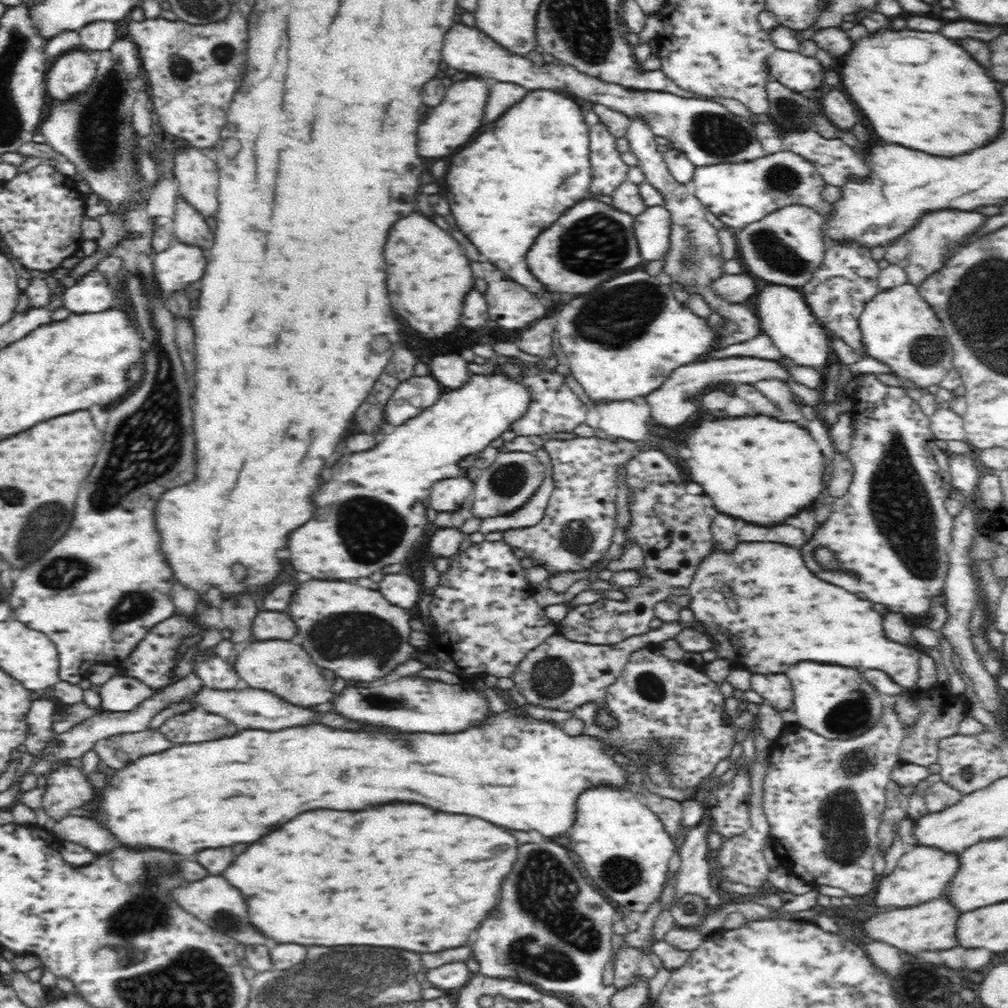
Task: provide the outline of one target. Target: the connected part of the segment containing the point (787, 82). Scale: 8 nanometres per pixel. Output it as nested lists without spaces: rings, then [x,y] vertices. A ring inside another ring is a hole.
[[[777,49],[770,59],[770,73],[773,81],[800,95],[824,86],[825,73],[821,64],[798,52]]]

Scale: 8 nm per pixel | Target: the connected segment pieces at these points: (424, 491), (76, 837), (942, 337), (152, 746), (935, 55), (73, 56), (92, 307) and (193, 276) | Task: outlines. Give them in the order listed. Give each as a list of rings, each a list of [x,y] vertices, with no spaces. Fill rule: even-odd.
[[[506,360],[503,364],[496,364],[492,374],[472,374],[468,380],[460,386],[460,388],[446,390],[440,397],[440,400],[431,406],[427,411],[422,412],[401,425],[396,425],[394,432],[384,436],[384,440],[372,450],[372,452],[362,452],[362,454],[354,454],[354,456],[344,456],[340,460],[340,464],[336,464],[336,472],[332,472],[332,480],[330,484],[326,484],[322,488],[322,492],[316,496],[316,504],[320,506],[316,512],[316,518],[310,520],[306,524],[306,528],[300,528],[300,532],[296,532],[296,536],[292,536],[292,544],[290,544],[290,562],[296,566],[296,570],[306,572],[318,580],[350,580],[354,582],[358,578],[368,578],[374,572],[382,570],[384,566],[394,566],[392,570],[398,569],[400,562],[405,560],[405,557],[411,552],[411,548],[418,540],[424,536],[425,527],[427,525],[425,512],[428,510],[428,496],[432,484],[437,480],[446,480],[446,478],[454,478],[464,473],[464,465],[468,462],[473,462],[480,452],[484,452],[484,448],[488,448],[494,440],[502,438],[506,432],[514,431],[516,424],[518,424],[530,410],[532,404],[532,391],[531,388],[523,381],[522,377],[512,376],[507,371],[507,363],[511,361]]]
[[[68,814],[62,820],[56,821],[52,830],[60,839],[82,848],[90,848],[98,856],[106,856],[116,850],[116,842],[88,818],[78,818]]]
[[[906,283],[896,288],[885,289],[876,295],[865,306],[861,316],[864,346],[868,349],[869,354],[887,364],[900,378],[915,382],[922,390],[942,382],[946,373],[953,368],[952,345],[934,310],[935,308],[932,308],[932,305],[920,294],[917,286]]]
[[[144,730],[144,732],[134,732],[134,734],[122,732],[98,740],[92,751],[98,755],[102,764],[110,764],[106,760],[116,760],[120,764],[114,764],[110,768],[122,768],[140,756],[156,754],[156,752],[162,752],[168,748],[172,748],[172,744],[160,732]]]
[[[891,27],[886,30],[868,31],[862,38],[853,41],[853,48],[850,53],[846,55],[842,72],[840,72],[840,84],[838,86],[841,90],[846,90],[846,94],[850,96],[850,100],[856,104],[856,108],[870,120],[874,132],[878,136],[882,136],[886,142],[896,142],[896,144],[904,144],[908,148],[916,148],[922,152],[932,152],[938,156],[956,156],[956,154],[964,154],[970,152],[974,148],[982,148],[988,140],[992,140],[992,136],[996,136],[998,132],[998,120],[1000,120],[1000,96],[996,92],[994,82],[986,76],[986,72],[968,56],[966,50],[962,50],[960,46],[956,46],[952,40],[948,40],[942,34],[930,34],[930,32],[918,32],[918,30],[895,30]]]
[[[78,47],[70,49],[55,58],[47,67],[45,87],[53,98],[66,100],[68,96],[74,96],[78,92],[84,92],[92,85],[97,74],[96,62],[90,57],[90,51]]]
[[[93,270],[83,279],[76,280],[71,287],[62,290],[66,310],[72,315],[102,314],[114,306],[114,294],[108,281]]]
[[[180,240],[172,248],[155,254],[155,273],[166,293],[197,286],[207,265],[207,249]]]

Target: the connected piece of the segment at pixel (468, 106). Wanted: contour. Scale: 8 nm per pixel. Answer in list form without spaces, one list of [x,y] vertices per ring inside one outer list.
[[[462,82],[448,88],[440,106],[432,108],[418,128],[418,154],[422,158],[446,158],[454,154],[464,142],[470,142],[476,128],[480,128],[480,120],[484,116],[488,88],[482,82]]]

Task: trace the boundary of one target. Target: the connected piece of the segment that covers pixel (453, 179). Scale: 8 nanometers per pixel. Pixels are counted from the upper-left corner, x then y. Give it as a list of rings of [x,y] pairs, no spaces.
[[[550,88],[530,90],[484,134],[466,144],[446,174],[446,198],[460,230],[492,264],[546,302],[556,303],[560,294],[532,278],[524,254],[542,230],[579,200],[591,197],[589,128],[582,106],[571,94]]]

